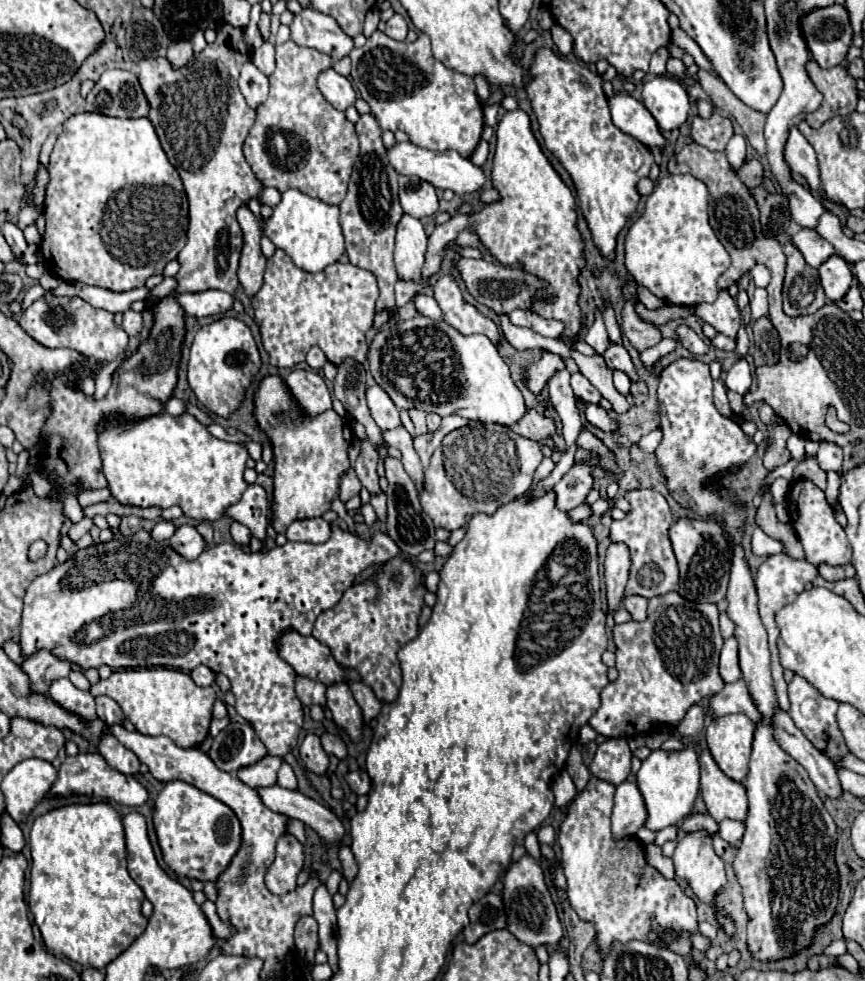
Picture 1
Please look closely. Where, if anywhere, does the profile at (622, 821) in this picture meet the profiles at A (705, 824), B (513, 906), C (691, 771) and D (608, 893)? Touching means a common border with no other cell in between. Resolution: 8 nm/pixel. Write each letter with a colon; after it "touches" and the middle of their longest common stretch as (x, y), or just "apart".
A: apart
B: apart
C: touches (642, 800)
D: touches (609, 821)

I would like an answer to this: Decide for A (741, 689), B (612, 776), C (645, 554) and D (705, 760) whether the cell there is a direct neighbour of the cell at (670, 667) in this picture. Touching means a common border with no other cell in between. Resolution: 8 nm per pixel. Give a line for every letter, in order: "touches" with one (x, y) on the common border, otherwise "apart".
A: touches (719, 690)
B: touches (617, 737)
C: touches (661, 595)
D: apart

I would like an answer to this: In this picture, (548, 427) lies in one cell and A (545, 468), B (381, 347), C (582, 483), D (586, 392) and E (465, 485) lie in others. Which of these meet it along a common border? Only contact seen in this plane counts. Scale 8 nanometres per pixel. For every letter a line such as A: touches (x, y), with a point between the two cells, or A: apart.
A: apart
B: touches (520, 419)
C: apart
D: apart
E: touches (523, 435)

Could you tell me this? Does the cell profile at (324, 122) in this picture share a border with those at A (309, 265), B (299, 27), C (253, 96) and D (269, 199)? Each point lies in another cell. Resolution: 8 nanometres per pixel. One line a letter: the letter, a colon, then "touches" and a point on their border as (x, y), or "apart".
A: touches (310, 196)
B: touches (312, 48)
C: touches (267, 94)
D: touches (274, 188)

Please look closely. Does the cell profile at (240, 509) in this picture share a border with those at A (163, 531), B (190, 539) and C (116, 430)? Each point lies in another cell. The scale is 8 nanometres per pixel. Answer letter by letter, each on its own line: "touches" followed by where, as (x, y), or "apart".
A: apart
B: apart
C: touches (238, 500)

